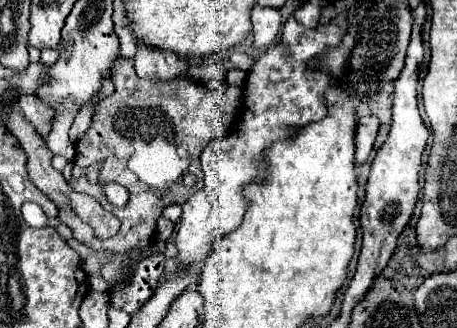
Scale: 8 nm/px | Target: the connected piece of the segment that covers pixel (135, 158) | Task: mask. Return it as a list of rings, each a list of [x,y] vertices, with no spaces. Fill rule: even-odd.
[[[124,57],[116,61],[112,81],[114,93],[98,103],[90,129],[76,143],[74,163],[80,169],[100,163],[100,183],[114,181],[124,185],[130,191],[130,201],[126,209],[110,205],[106,195],[102,193],[102,187],[88,183],[84,175],[78,177],[72,189],[94,197],[106,211],[118,217],[122,227],[114,237],[98,239],[92,228],[72,209],[59,209],[58,217],[72,229],[76,241],[84,243],[92,251],[106,251],[112,255],[112,259],[100,269],[100,275],[110,287],[120,287],[128,279],[132,267],[142,259],[140,255],[132,253],[148,249],[156,241],[156,219],[162,215],[162,209],[172,203],[182,205],[192,193],[202,187],[200,153],[210,141],[224,137],[234,127],[240,115],[242,89],[226,87],[224,95],[218,95],[206,85],[188,79],[172,79],[158,83],[146,81],[134,73],[134,59]],[[184,173],[192,173],[196,177],[196,183],[192,187],[184,185]]]

